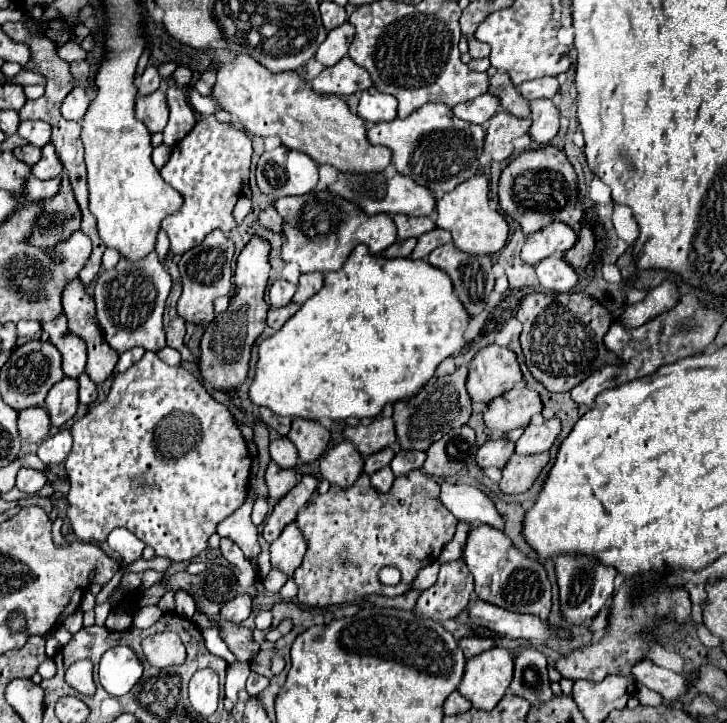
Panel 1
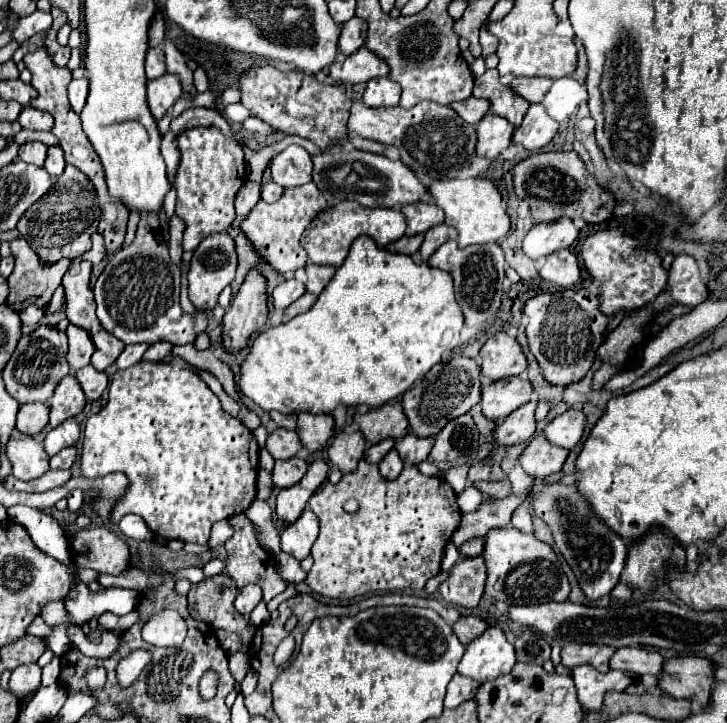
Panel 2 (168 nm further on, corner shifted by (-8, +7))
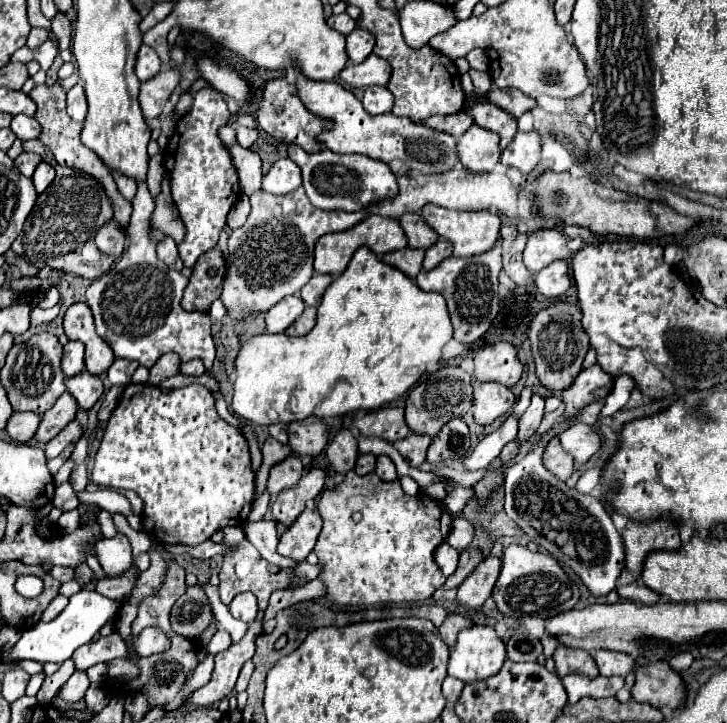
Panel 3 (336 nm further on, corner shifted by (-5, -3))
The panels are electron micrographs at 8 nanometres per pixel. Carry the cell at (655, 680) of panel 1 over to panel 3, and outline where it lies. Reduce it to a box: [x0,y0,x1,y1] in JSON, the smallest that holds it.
[593,651,635,677]

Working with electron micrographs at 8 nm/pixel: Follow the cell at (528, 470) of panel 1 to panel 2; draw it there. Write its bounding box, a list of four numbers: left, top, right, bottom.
[520,435,568,477]

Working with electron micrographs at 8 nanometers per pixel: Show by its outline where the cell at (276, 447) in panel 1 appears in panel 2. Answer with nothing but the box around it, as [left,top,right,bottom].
[266,429,302,459]

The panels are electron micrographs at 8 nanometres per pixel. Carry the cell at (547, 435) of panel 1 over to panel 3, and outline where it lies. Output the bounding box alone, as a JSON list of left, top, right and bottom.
[559,423,599,463]

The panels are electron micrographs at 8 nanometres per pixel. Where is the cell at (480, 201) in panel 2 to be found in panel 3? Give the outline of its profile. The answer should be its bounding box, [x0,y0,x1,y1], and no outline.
[421,203,501,257]

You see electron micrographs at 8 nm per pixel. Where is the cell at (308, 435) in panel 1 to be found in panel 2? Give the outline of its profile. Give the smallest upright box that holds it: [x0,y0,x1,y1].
[296,413,334,453]

